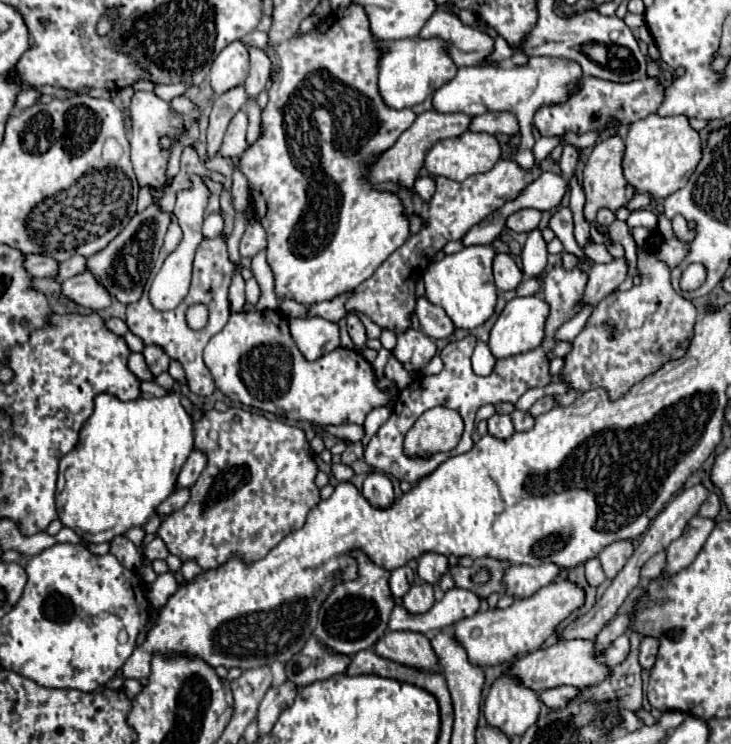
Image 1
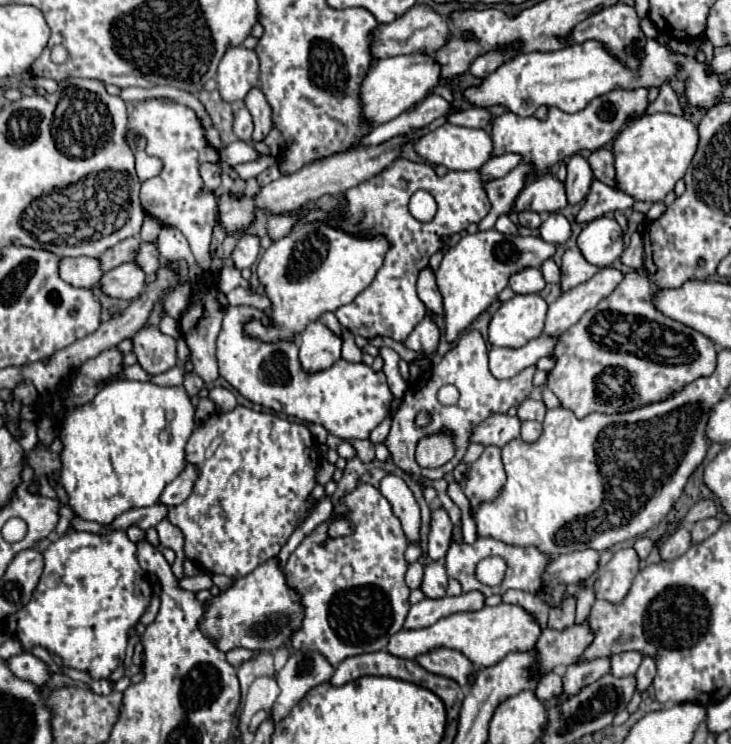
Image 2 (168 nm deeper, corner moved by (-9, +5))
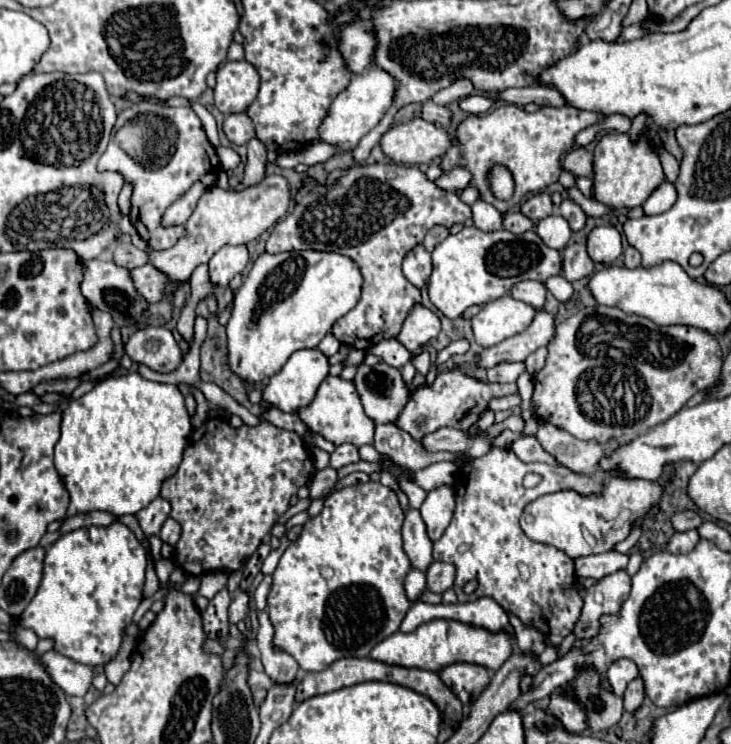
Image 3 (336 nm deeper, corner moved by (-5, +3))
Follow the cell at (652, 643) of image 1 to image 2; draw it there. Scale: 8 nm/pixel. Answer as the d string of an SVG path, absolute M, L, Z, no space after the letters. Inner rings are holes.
M644 655L642 665L640 665L638 671L636 671L636 681L638 681L638 691L640 691L640 693L642 693L644 689L648 689L648 685L650 685L652 679L654 679L654 675L656 675L656 659L650 657L650 655Z

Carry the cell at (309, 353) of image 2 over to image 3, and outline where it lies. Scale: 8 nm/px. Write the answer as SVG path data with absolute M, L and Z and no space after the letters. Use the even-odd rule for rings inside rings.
M318 349L296 351L286 361L286 365L282 367L282 371L278 375L274 375L274 377L268 379L268 383L262 389L262 399L268 405L272 405L272 407L276 407L276 409L280 409L284 413L298 413L300 409L304 409L304 407L308 407L312 403L312 399L314 399L320 383L328 375L328 369L330 369L328 359Z

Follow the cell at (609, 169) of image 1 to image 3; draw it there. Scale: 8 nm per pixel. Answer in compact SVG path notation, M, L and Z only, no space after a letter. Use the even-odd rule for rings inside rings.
M576 147L572 149L564 161L562 161L562 169L570 171L576 177L592 177L594 169L592 169L592 153L586 151L584 147Z

